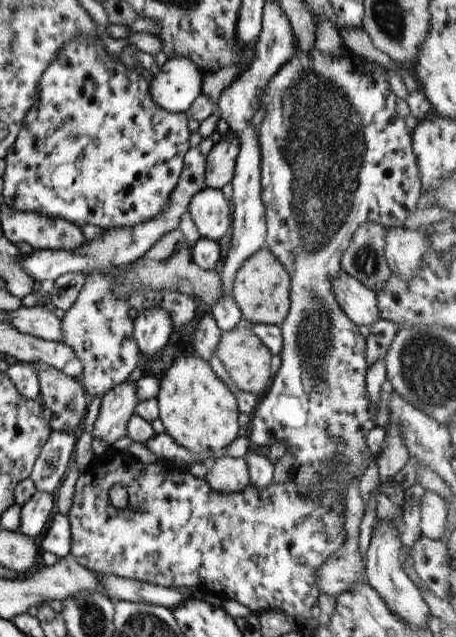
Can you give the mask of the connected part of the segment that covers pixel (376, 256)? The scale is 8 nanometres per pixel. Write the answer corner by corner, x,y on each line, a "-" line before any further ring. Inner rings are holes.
372,221
363,222
355,230
348,248
341,256
341,270
354,278
360,279
360,282
363,282
372,290
386,286
387,280
393,274
385,257
387,229
383,224

